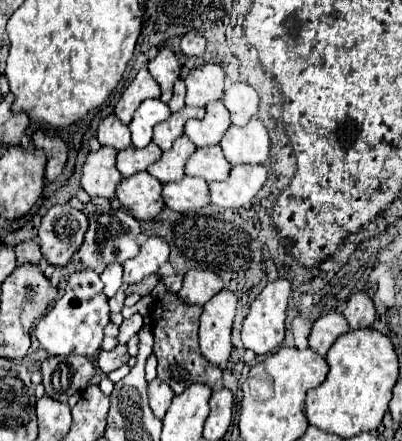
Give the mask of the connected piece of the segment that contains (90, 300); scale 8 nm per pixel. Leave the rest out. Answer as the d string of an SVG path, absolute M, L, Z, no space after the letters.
M81 269L71 273L65 293L55 305L47 311L43 319L39 319L35 327L35 335L41 347L49 355L85 355L93 357L103 341L103 327L109 323L109 305L107 295L103 293L103 283L93 269Z

